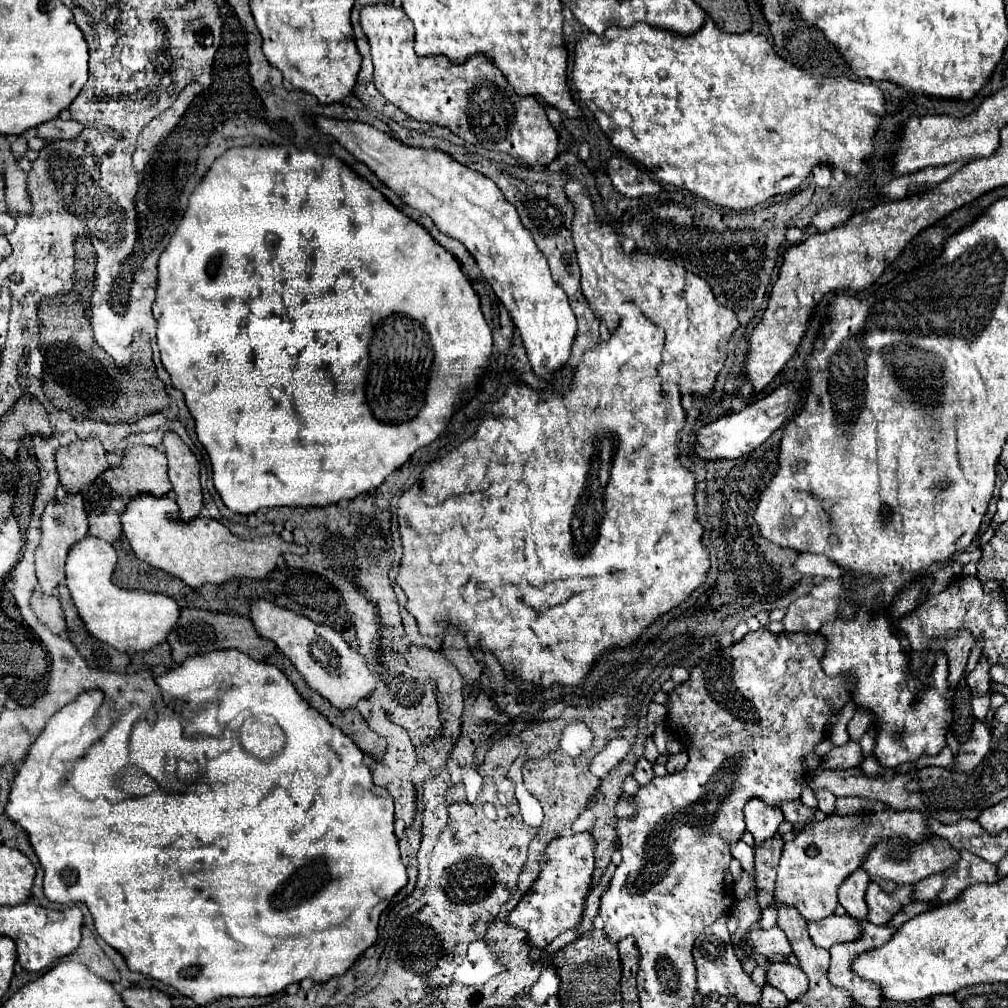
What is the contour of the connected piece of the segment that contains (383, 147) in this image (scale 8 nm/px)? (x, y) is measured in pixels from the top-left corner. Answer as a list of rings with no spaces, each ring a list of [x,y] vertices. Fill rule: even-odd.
[[[317,118],[315,124],[357,160],[367,164],[405,204],[427,214],[443,234],[459,240],[471,252],[483,278],[491,284],[519,330],[531,368],[539,378],[549,380],[567,366],[577,334],[575,314],[567,294],[553,282],[547,258],[535,246],[529,230],[523,228],[515,206],[503,198],[493,180],[451,160],[441,150],[405,146],[363,122]]]

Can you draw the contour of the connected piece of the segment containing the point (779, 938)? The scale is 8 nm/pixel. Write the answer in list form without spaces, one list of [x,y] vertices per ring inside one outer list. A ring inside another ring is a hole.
[[[771,928],[771,930],[757,930],[749,934],[749,944],[753,946],[755,954],[761,954],[765,958],[773,956],[783,956],[787,958],[791,954],[791,944],[781,928]]]

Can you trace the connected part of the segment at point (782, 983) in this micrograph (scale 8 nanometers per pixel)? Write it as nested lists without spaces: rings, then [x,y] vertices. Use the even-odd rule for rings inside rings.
[[[769,962],[767,984],[781,990],[789,998],[789,1002],[801,998],[809,988],[803,970],[791,966],[789,962]]]

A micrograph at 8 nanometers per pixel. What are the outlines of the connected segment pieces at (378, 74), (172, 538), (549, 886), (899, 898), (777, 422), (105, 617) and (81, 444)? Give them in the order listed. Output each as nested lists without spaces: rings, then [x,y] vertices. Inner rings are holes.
[[[371,4],[361,10],[361,28],[369,40],[371,46],[371,56],[373,56],[373,66],[375,66],[375,86],[377,90],[397,108],[401,108],[407,116],[449,128],[453,134],[461,136],[463,140],[485,148],[485,150],[495,150],[509,154],[517,158],[519,162],[533,166],[533,168],[545,168],[549,166],[557,156],[557,146],[559,146],[559,134],[547,120],[545,110],[533,100],[533,98],[519,98],[513,88],[507,84],[503,74],[485,58],[485,56],[475,56],[469,58],[465,64],[451,64],[443,56],[433,56],[433,58],[419,58],[414,50],[415,29],[411,20],[405,16],[403,8],[397,8],[395,4]]]
[[[141,494],[129,502],[121,522],[123,534],[139,560],[151,564],[153,568],[165,570],[195,590],[203,584],[223,584],[231,578],[263,580],[275,570],[279,556],[287,552],[307,554],[307,546],[287,544],[281,536],[275,534],[243,540],[233,536],[227,526],[213,518],[199,516],[191,522],[185,522],[173,498],[153,498],[149,494]]]
[[[589,832],[555,838],[541,858],[541,874],[533,888],[521,898],[517,908],[509,914],[507,922],[529,934],[529,944],[543,950],[559,934],[569,928],[579,928],[585,910],[585,898],[591,888],[595,858],[593,836]]]
[[[869,882],[865,900],[869,906],[869,922],[885,926],[901,910],[901,906],[913,902],[913,886],[897,886],[891,894],[887,894],[877,884]]]
[[[795,382],[781,384],[769,396],[745,406],[741,412],[727,414],[707,424],[705,428],[697,432],[697,446],[695,446],[697,456],[703,460],[733,460],[733,458],[741,458],[743,454],[755,450],[795,414],[797,404],[801,400],[801,392],[803,392],[801,384],[795,384]]]
[[[87,536],[77,542],[67,556],[67,588],[71,590],[71,598],[81,620],[85,622],[85,628],[95,638],[121,652],[147,652],[167,640],[169,630],[177,624],[179,606],[165,594],[123,590],[115,586],[111,580],[115,564],[115,548],[105,540]]]
[[[95,438],[77,440],[69,446],[59,448],[55,454],[55,462],[61,486],[67,494],[81,492],[109,468],[107,452]]]

